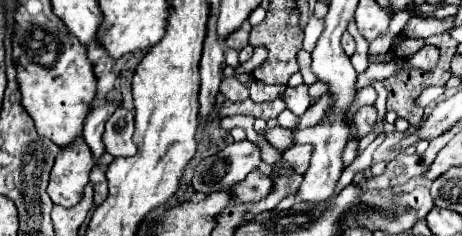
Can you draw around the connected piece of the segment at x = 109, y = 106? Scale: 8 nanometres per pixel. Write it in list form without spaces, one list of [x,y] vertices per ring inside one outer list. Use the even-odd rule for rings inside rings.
[[[106,102],[104,106],[96,106],[88,112],[84,120],[84,140],[90,146],[94,158],[100,158],[104,154],[104,146],[100,146],[100,136],[104,134],[104,124],[112,116],[112,112],[118,108],[116,102]]]

